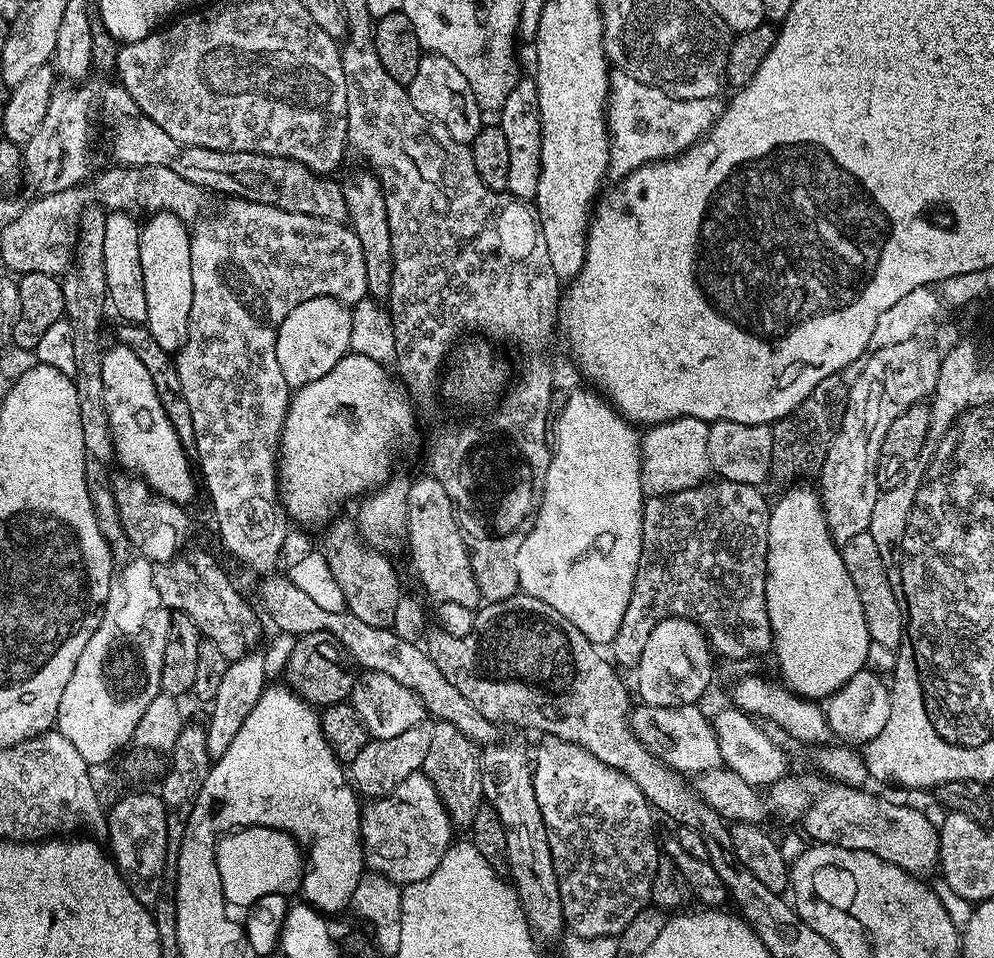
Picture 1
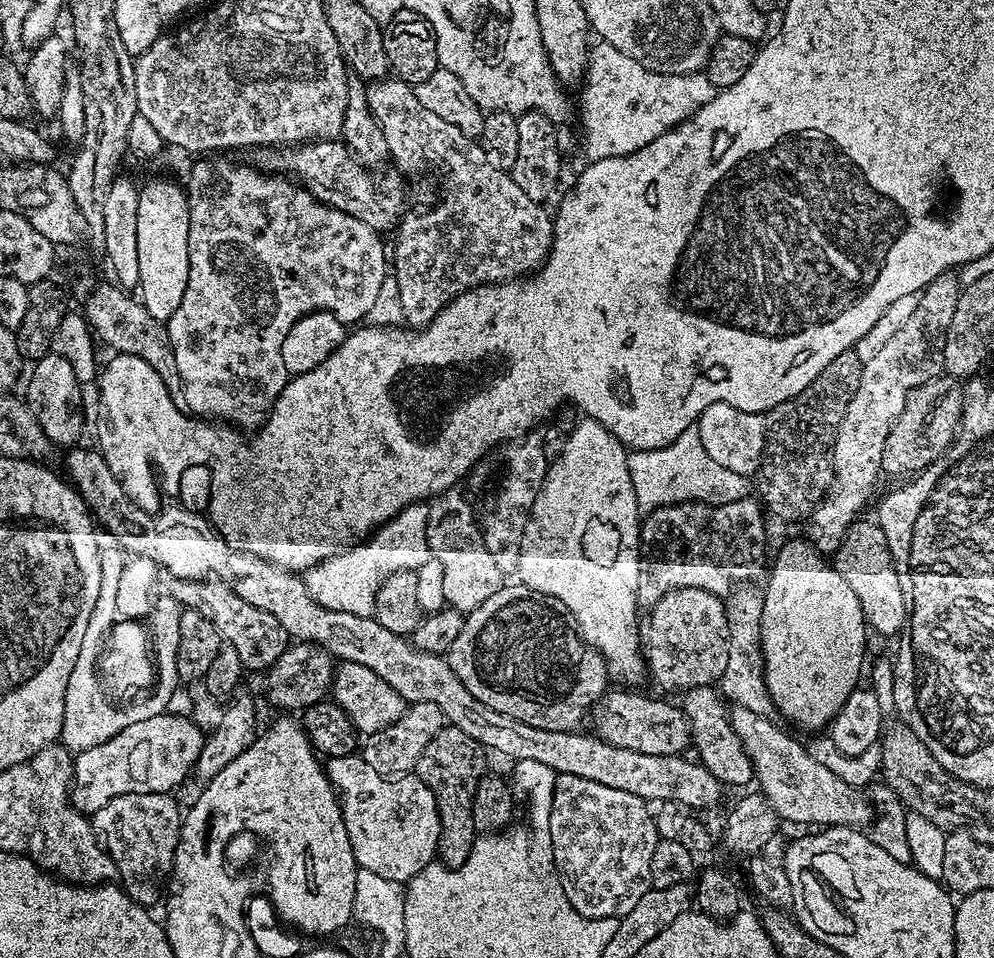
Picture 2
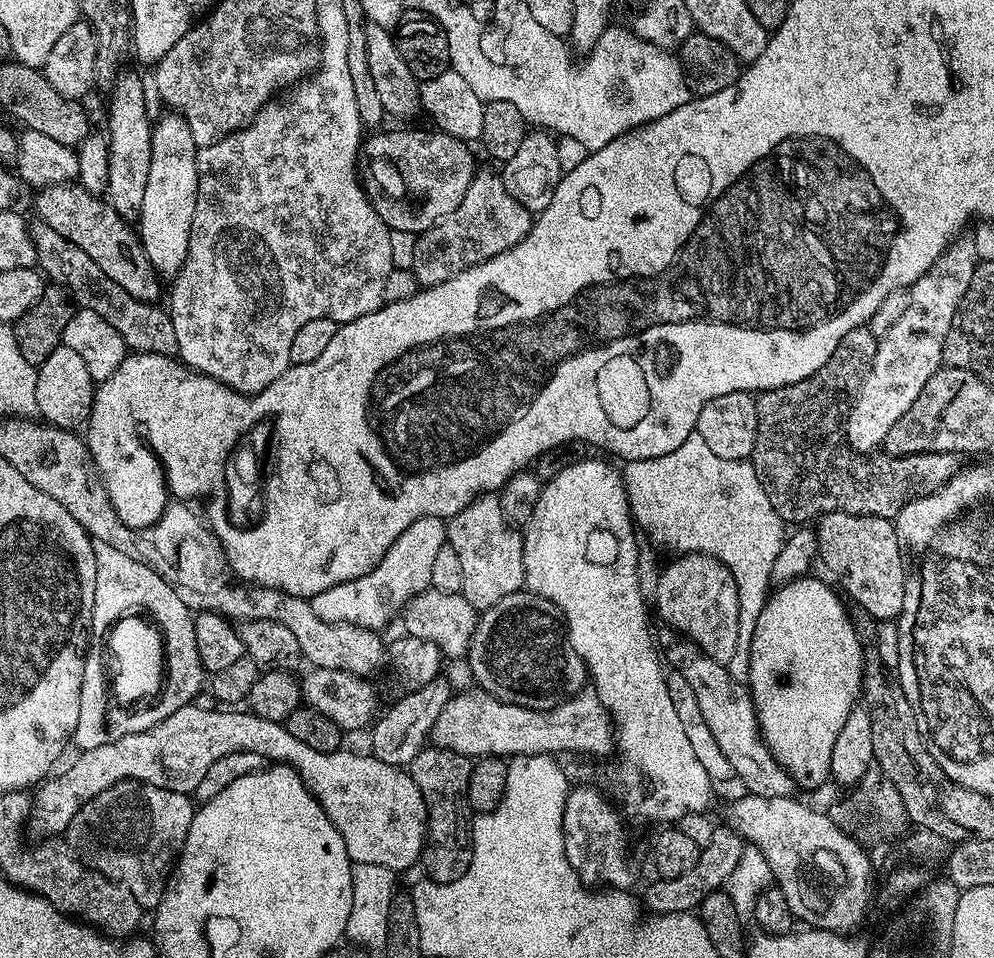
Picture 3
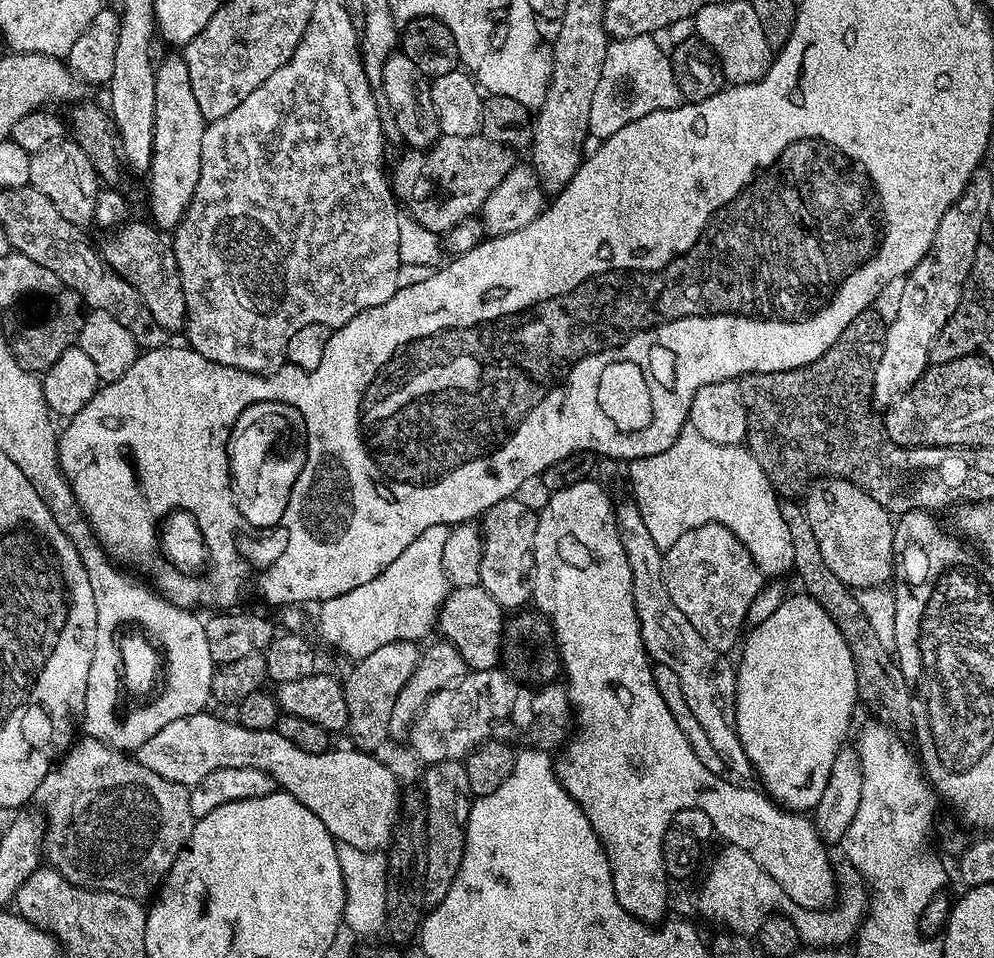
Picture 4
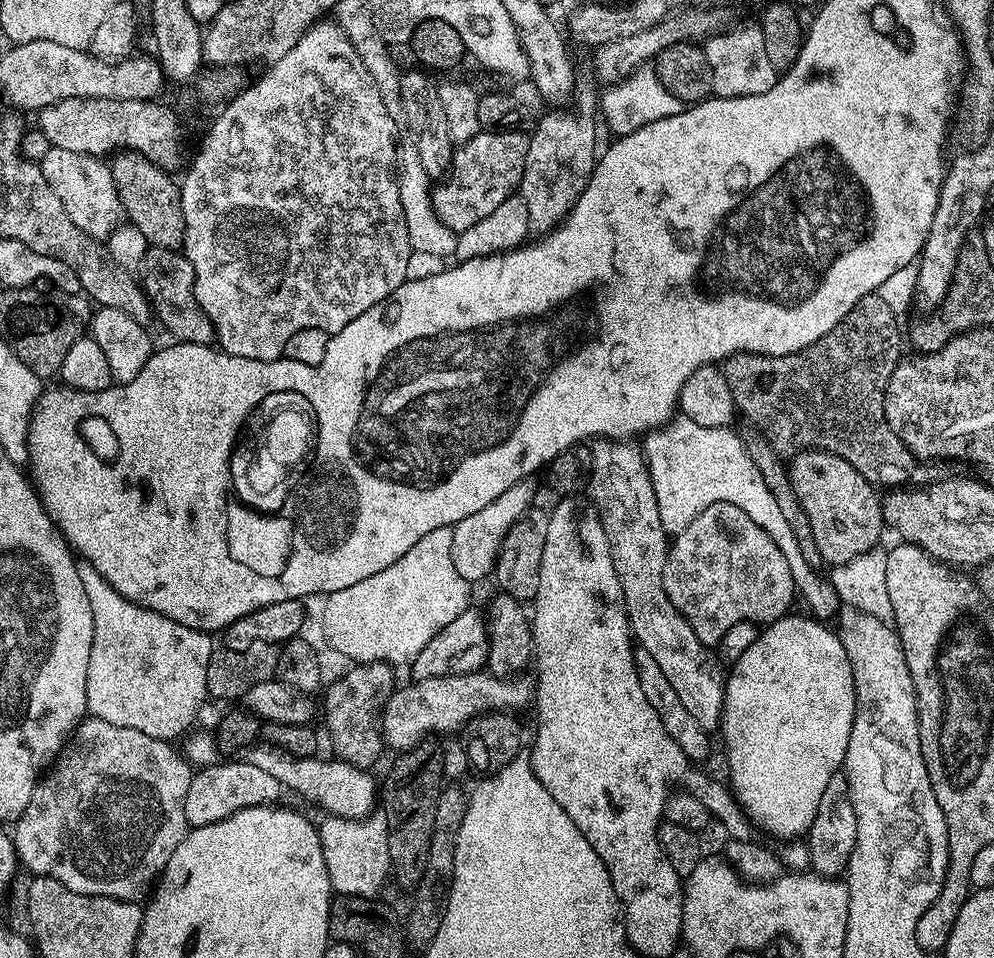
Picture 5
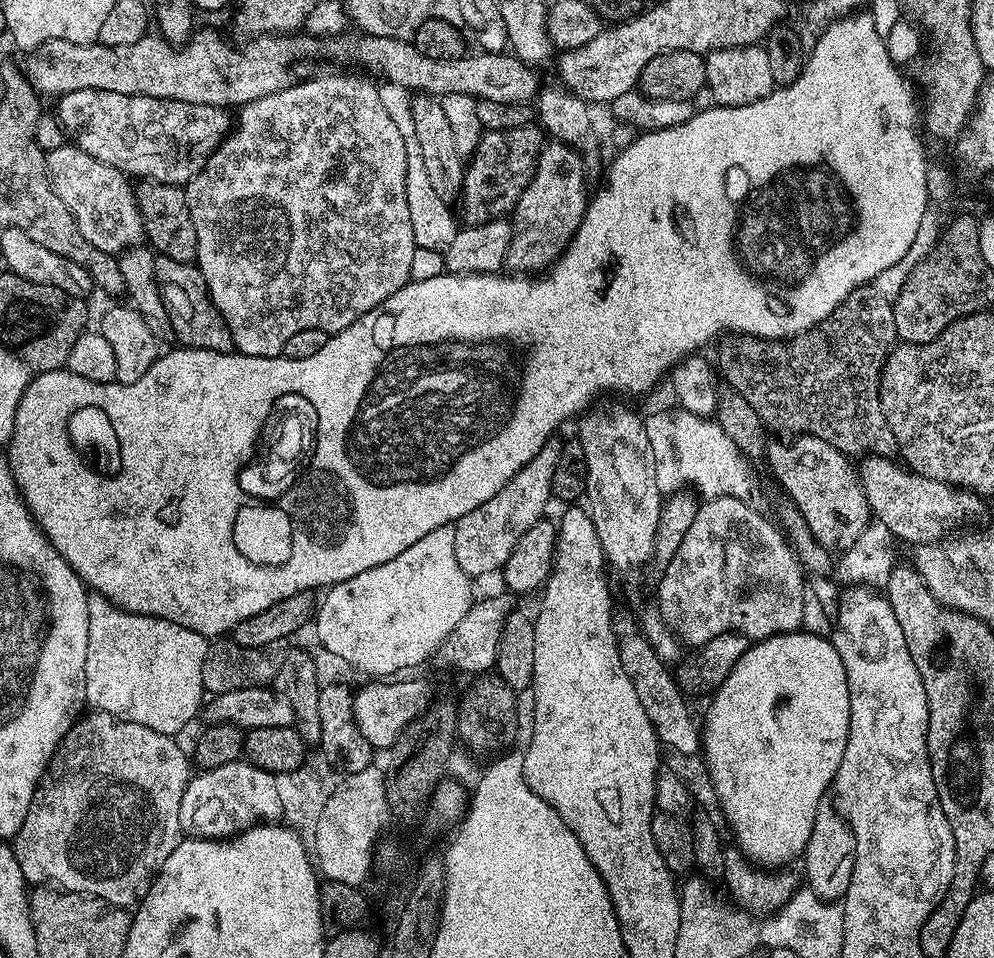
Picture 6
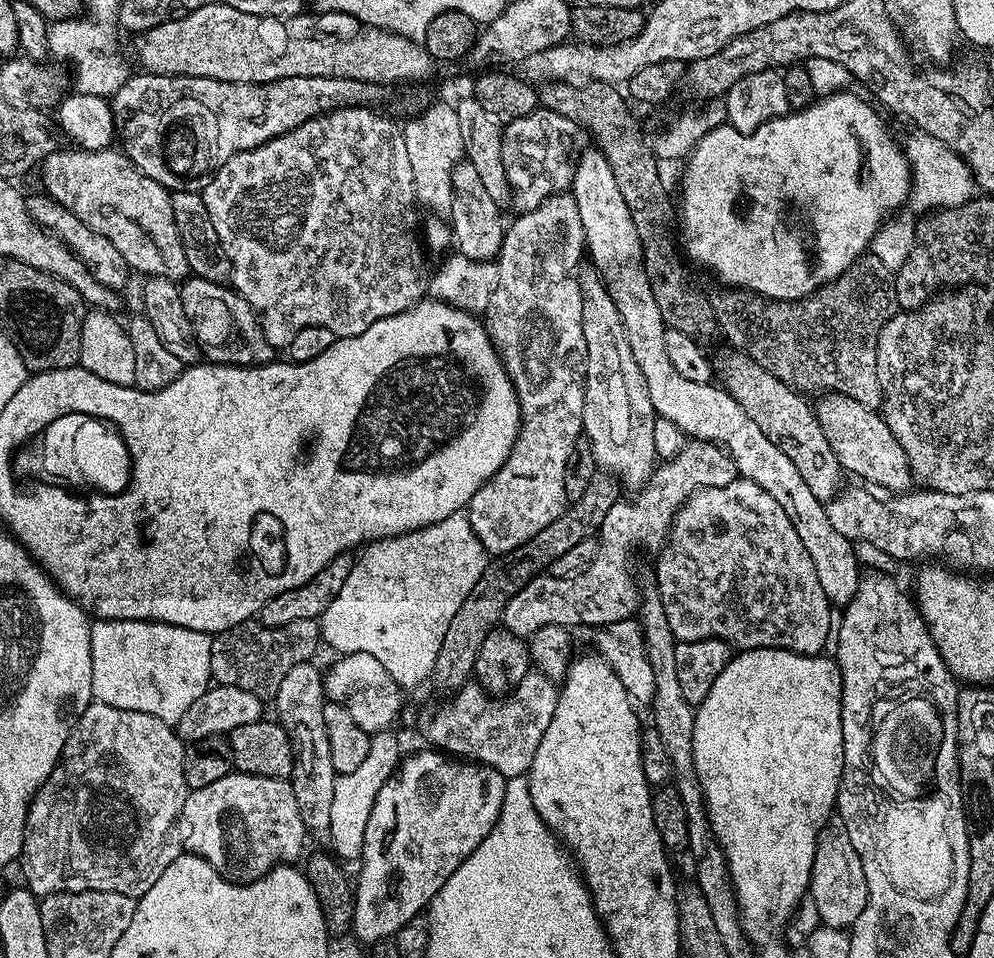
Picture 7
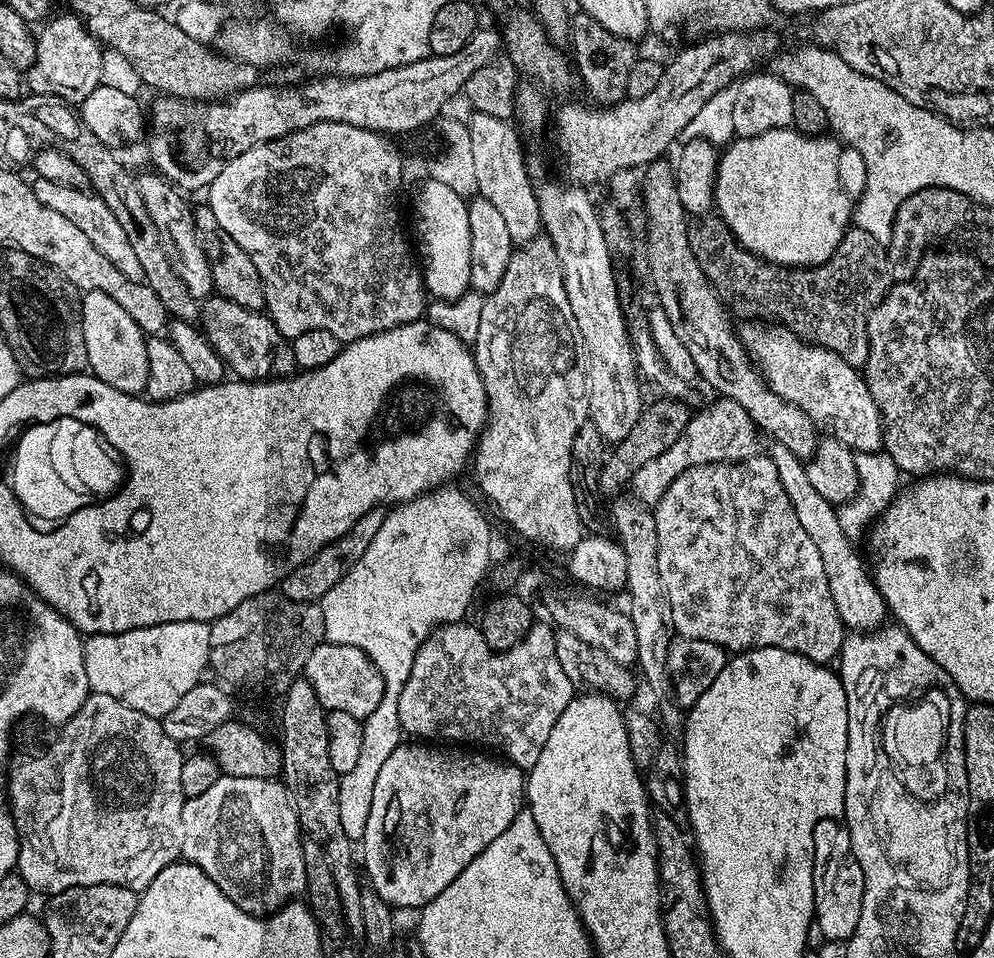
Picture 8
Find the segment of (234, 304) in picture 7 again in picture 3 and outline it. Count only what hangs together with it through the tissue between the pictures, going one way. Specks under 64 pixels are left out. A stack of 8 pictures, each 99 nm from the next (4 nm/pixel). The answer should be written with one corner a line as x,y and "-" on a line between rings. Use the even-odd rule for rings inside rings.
76,182
39,189
35,196
39,223
58,230
62,238
70,238
74,246
90,254
94,266
98,266
98,270
102,270
106,278
114,278
114,282
118,282
118,286
122,286
122,290
126,290
126,294
130,294
135,300
159,301
156,299
160,296
161,277
150,266
137,229
129,221
122,219
111,204
99,196
91,196

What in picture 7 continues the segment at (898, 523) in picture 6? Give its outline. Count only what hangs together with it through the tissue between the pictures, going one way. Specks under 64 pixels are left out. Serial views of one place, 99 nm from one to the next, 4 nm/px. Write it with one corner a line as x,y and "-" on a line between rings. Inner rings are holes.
839,392
821,395
817,400
820,401
815,401
814,407
822,426
822,434
826,434
826,442
830,442
830,450
834,450
834,458
838,458
840,467
845,473
853,472
857,476
855,478
857,481
868,486
877,484
878,487
885,488
885,493
888,494
905,493
913,487
912,467
908,465
902,446
898,446
898,438
894,438
890,426
877,409
862,406
862,402
854,402
854,398
842,396

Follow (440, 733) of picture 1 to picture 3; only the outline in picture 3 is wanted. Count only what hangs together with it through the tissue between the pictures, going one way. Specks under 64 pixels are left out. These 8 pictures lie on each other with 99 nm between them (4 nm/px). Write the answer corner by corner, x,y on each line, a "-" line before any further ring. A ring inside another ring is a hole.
426,746
408,765
409,776
422,791
427,808
427,830
420,864
438,886
458,881
472,861
472,811
468,794
472,765
469,757
435,746

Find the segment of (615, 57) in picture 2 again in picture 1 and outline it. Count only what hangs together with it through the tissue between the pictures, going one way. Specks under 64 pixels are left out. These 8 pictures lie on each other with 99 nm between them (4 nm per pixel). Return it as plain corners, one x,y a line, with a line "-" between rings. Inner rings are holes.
616,70
608,77
608,158
610,161
610,176
613,181
623,182
634,170
644,164
653,164
656,160
670,160
691,148
704,139
711,128
724,113
725,101
720,96
710,98
690,98
676,100
670,94
650,86
646,82
638,82
638,78
630,78
630,74

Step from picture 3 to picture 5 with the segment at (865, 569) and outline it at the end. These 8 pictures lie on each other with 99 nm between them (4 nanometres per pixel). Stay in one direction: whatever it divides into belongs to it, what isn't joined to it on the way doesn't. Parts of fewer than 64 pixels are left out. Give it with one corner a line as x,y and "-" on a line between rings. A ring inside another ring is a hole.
808,448
791,457
787,465
789,478
792,480
794,493
810,520
810,527
813,531
814,542
820,551
823,563
828,566
848,563
851,559
877,547
881,543
880,531
885,531
884,510
881,497
876,497
877,489
846,458
836,456
833,452
823,452
820,448

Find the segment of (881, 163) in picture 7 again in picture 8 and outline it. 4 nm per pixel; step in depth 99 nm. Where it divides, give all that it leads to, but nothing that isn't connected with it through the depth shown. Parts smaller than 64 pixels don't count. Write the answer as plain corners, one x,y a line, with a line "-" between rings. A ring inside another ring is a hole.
779,128
770,130
766,134
758,134
749,140
736,138
731,141
719,153
719,164
717,166
715,203
714,208
718,213
724,225
732,229
732,235
736,241
746,249
747,252
753,252
760,259
768,261
770,264
791,268
793,270
803,270
805,268
815,268
818,264
825,264
826,261
838,250
838,242
842,242
844,233
850,227
850,221
854,216
854,204
844,193
844,188
840,185
840,151
841,145
837,143
831,135
822,136
803,136
795,128

